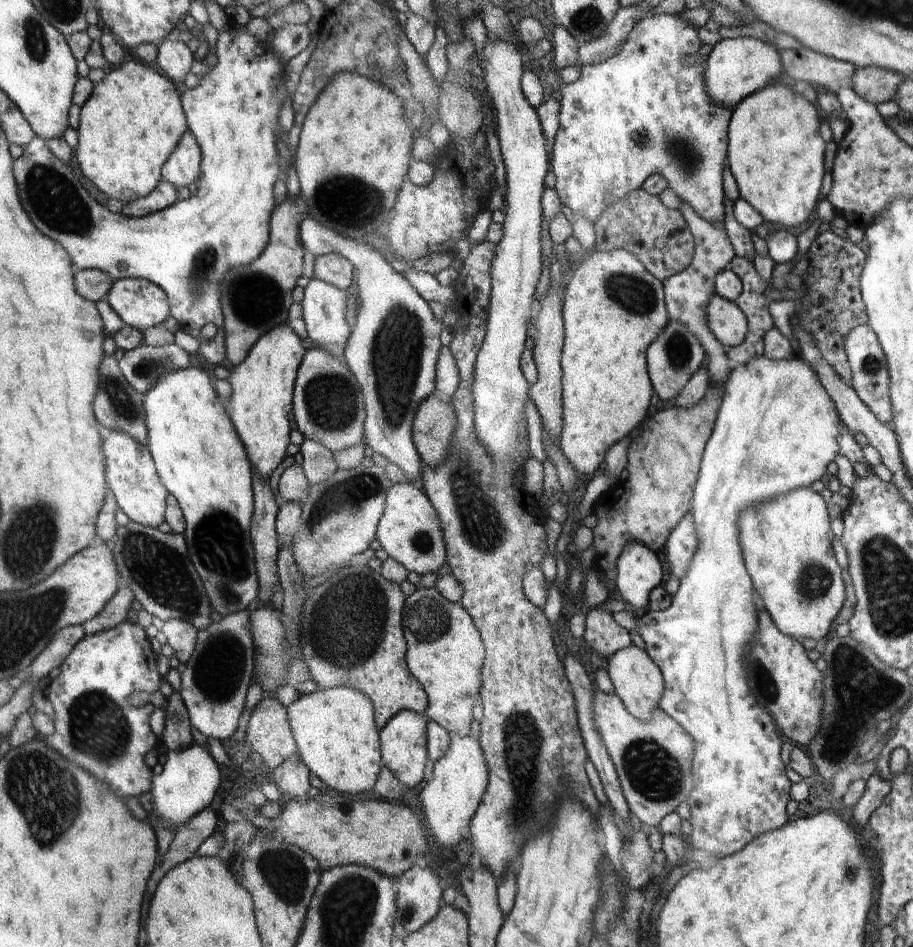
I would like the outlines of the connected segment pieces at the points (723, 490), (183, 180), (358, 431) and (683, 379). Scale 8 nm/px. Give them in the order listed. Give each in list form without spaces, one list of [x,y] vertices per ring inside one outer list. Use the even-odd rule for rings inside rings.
[[[758,355],[757,358],[750,359],[748,363],[737,363],[733,365],[728,380],[724,383],[724,395],[721,396],[721,408],[717,412],[716,424],[713,432],[705,444],[705,452],[701,458],[697,484],[693,490],[691,510],[694,520],[697,523],[697,535],[700,537],[700,547],[694,555],[693,563],[690,565],[686,576],[680,580],[680,585],[676,595],[673,596],[670,606],[663,611],[645,610],[639,613],[640,636],[646,644],[645,651],[658,664],[665,679],[665,692],[662,695],[659,707],[664,712],[670,712],[674,720],[682,725],[687,733],[694,739],[696,754],[693,756],[693,790],[690,791],[689,798],[685,801],[690,806],[691,816],[689,821],[692,824],[692,834],[687,838],[694,844],[698,855],[714,855],[718,858],[726,856],[741,848],[744,848],[755,836],[764,835],[773,830],[782,828],[788,822],[786,814],[786,804],[790,800],[790,786],[792,782],[784,774],[784,762],[780,760],[780,748],[782,740],[780,734],[776,732],[776,721],[764,708],[758,706],[756,699],[749,693],[746,686],[744,669],[741,665],[742,647],[756,630],[757,625],[757,606],[754,602],[754,588],[752,578],[747,571],[743,556],[743,548],[740,542],[740,518],[750,507],[757,506],[758,503],[765,502],[767,498],[776,495],[785,495],[786,491],[792,491],[798,487],[810,487],[812,482],[822,478],[826,472],[826,466],[834,460],[840,452],[841,424],[836,401],[829,395],[829,391],[821,383],[817,372],[802,358],[794,356],[785,359],[773,359],[765,355]]]
[[[189,130],[178,144],[178,148],[169,156],[168,162],[164,164],[161,171],[161,178],[170,184],[180,187],[190,187],[196,184],[201,172],[202,159],[201,145],[196,137]]]
[[[318,346],[308,347],[305,360],[297,372],[293,411],[297,420],[295,428],[304,437],[318,441],[334,454],[362,443],[364,418],[367,418],[368,410],[364,410],[362,404],[360,382],[348,364],[340,364],[336,356]]]
[[[674,320],[655,338],[646,349],[647,371],[653,386],[662,400],[677,398],[690,377],[706,362],[706,351],[697,336],[680,322]]]

